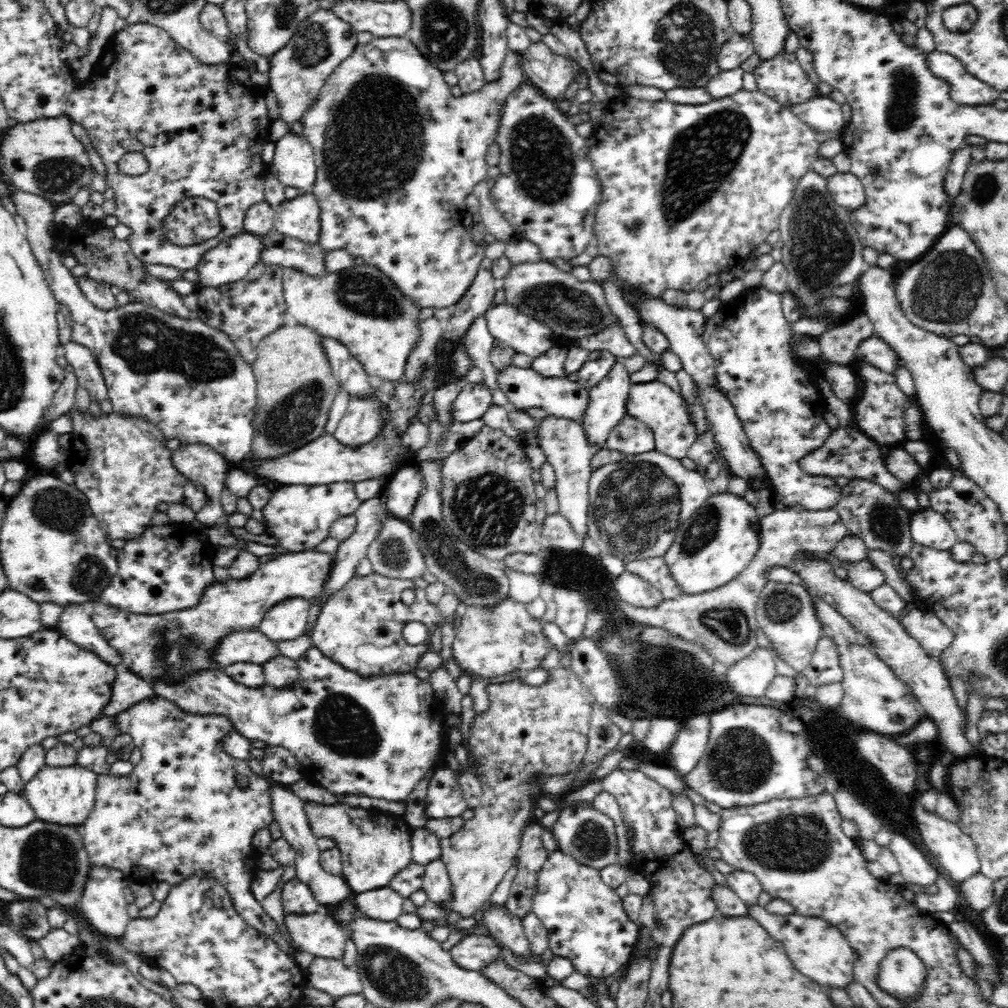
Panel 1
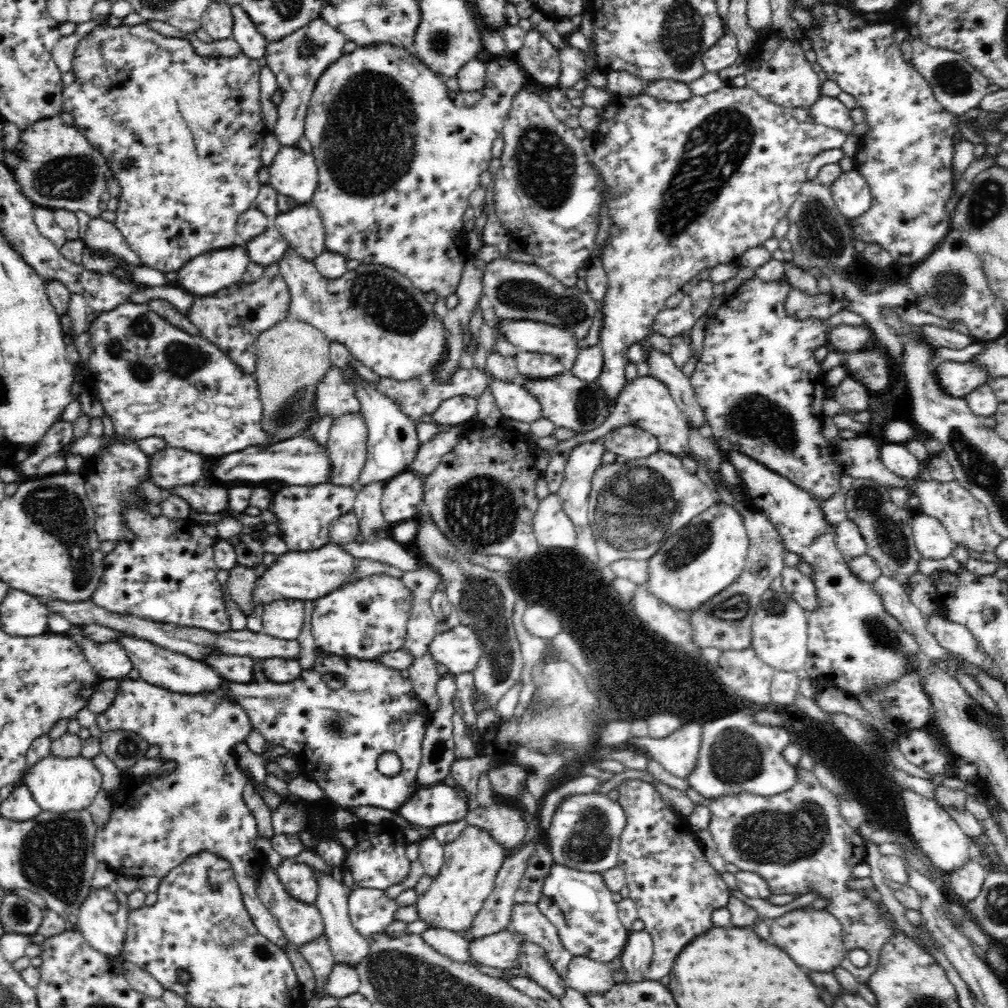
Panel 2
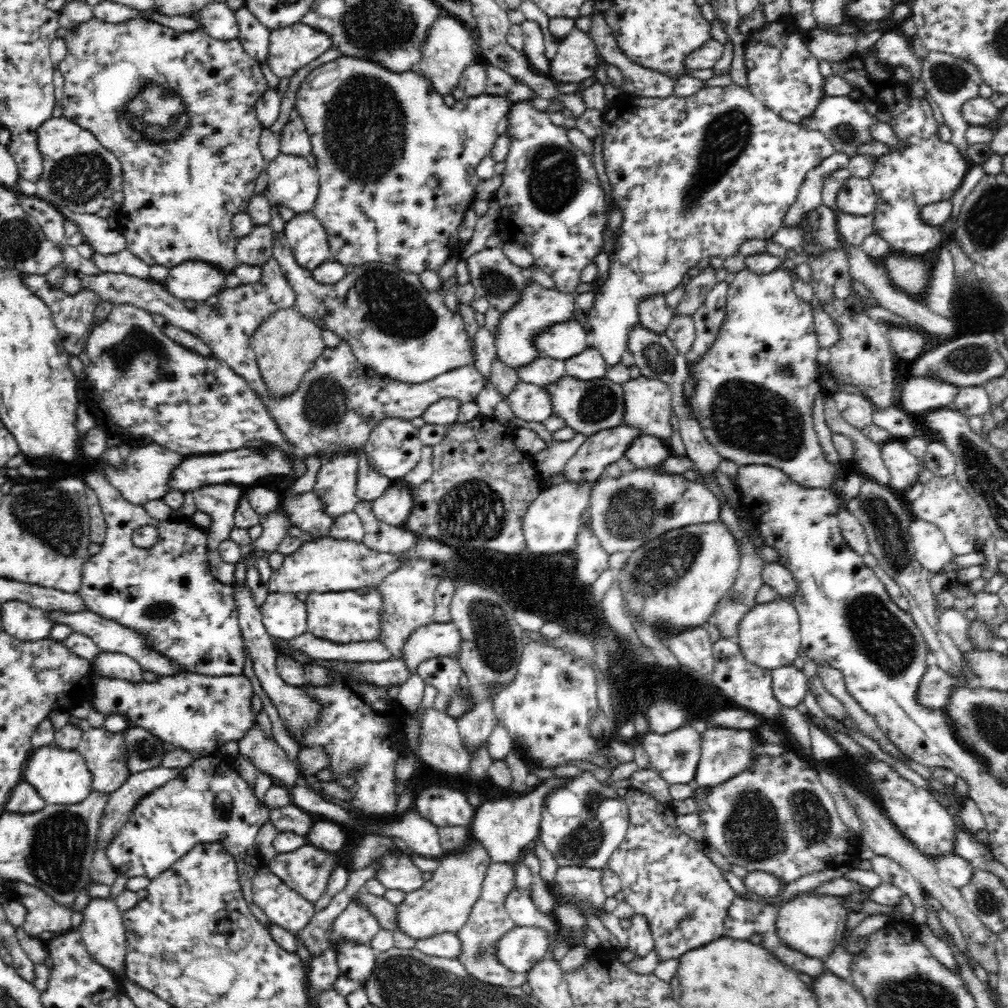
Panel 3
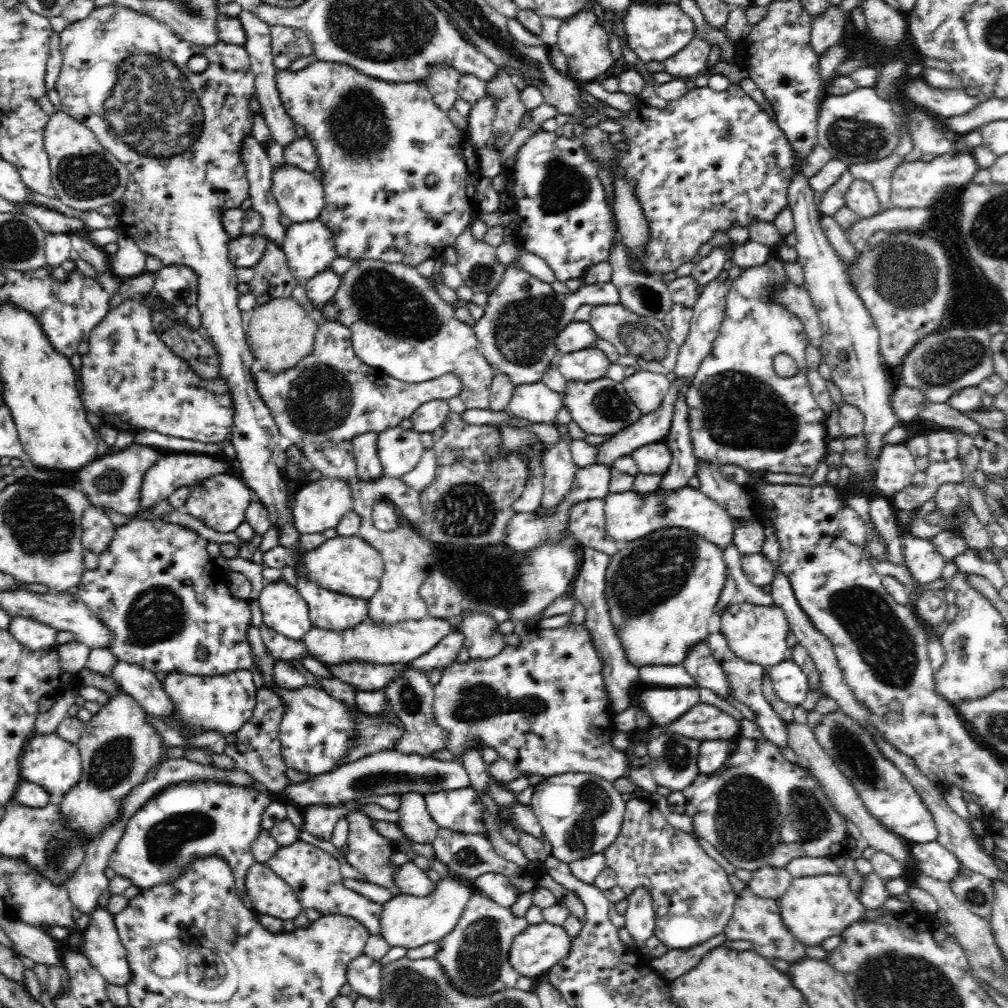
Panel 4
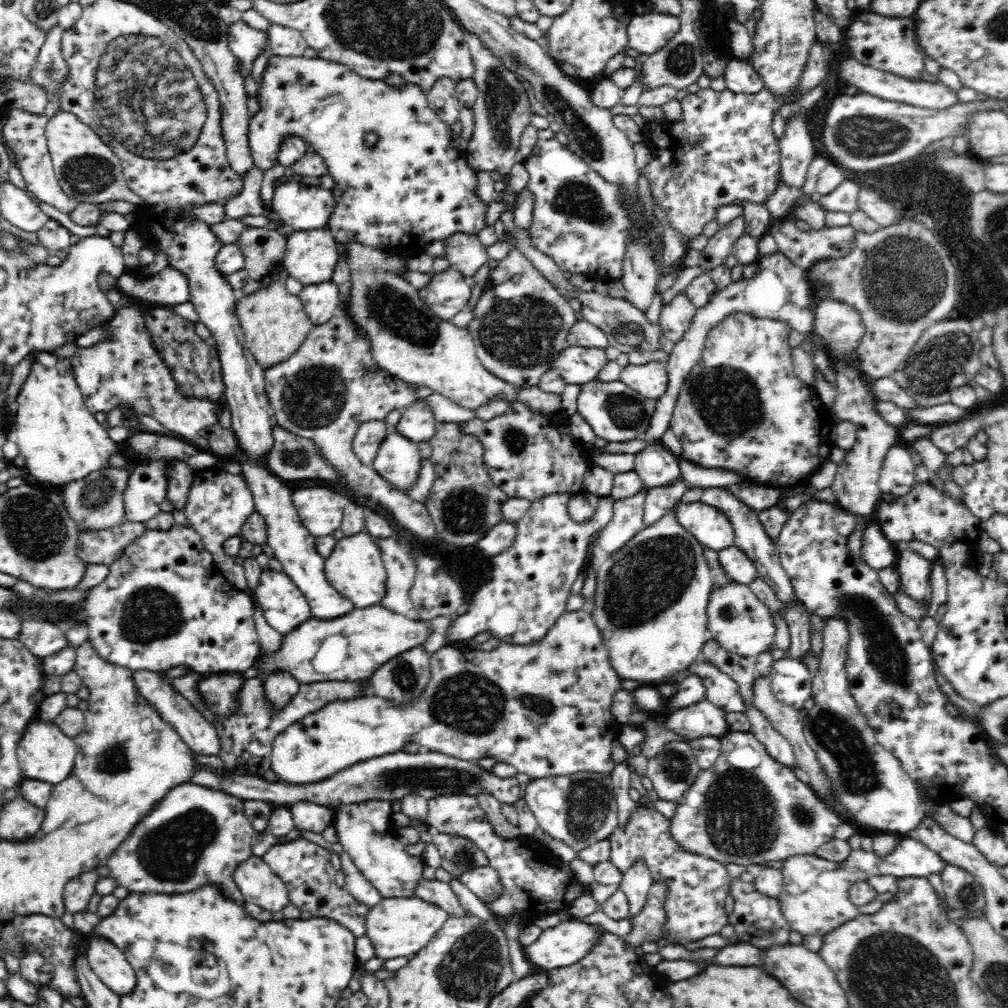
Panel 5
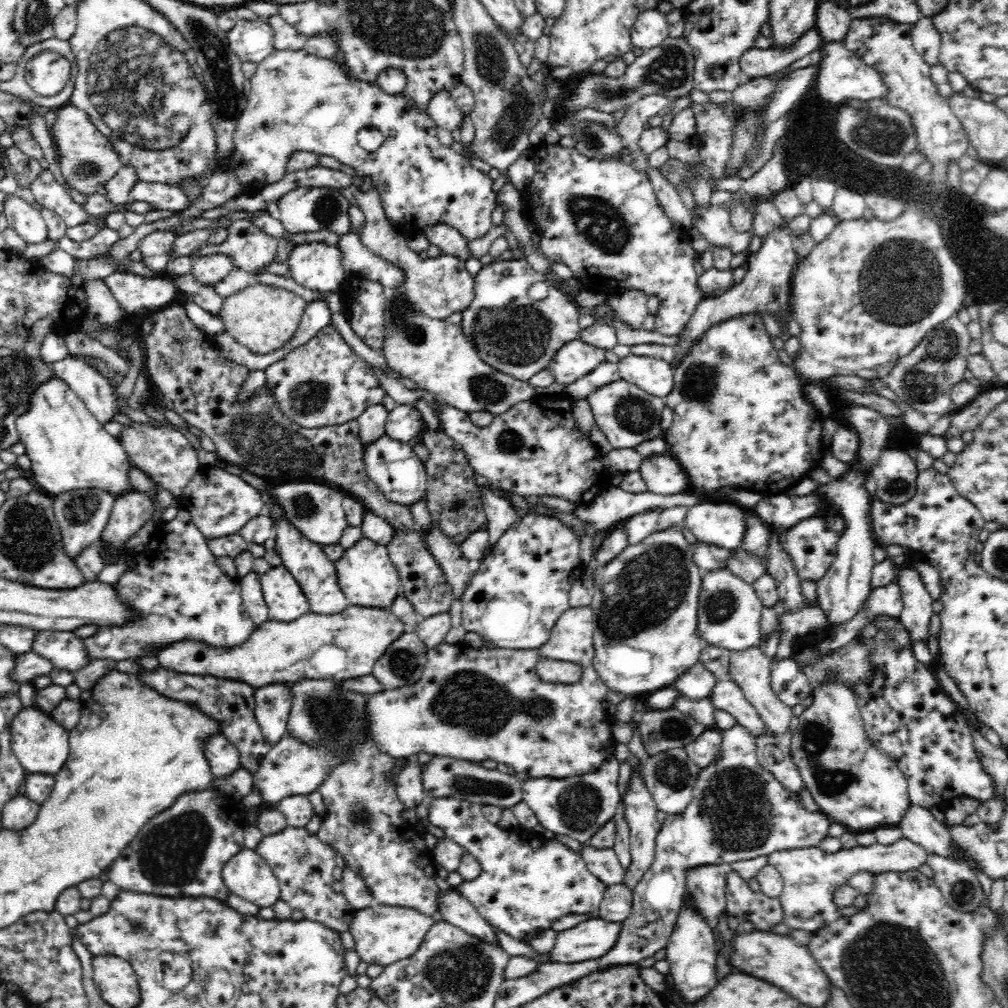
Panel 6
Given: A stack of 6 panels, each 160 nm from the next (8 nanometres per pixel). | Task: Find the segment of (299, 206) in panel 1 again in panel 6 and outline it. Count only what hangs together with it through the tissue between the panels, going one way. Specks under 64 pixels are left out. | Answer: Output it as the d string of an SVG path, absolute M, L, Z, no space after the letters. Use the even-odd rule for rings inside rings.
M323 242L294 244L286 263L289 266L289 276L298 284L322 294L337 292L340 284L346 280L340 249Z

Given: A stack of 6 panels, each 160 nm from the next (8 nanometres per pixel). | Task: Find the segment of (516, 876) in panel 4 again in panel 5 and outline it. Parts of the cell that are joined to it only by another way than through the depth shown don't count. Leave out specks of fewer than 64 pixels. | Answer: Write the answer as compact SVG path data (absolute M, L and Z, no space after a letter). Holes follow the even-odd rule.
M434 831L433 843L442 856L441 867L452 877L460 877L464 872L490 866L488 856L464 836L450 835Z

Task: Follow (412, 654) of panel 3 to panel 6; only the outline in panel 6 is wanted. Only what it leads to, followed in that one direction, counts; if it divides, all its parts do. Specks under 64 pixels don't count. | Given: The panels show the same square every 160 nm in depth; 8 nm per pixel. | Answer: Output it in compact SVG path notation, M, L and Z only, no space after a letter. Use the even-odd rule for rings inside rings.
M349 604L344 611L334 615L318 615L311 612L287 623L264 621L257 625L247 643L233 649L214 649L204 643L200 645L196 641L182 641L160 649L155 657L158 658L159 665L166 670L182 674L208 674L218 678L241 680L256 689L280 682L293 684L304 679L340 681L372 674L376 661L395 640L410 630L398 616L390 613L388 609L355 607Z

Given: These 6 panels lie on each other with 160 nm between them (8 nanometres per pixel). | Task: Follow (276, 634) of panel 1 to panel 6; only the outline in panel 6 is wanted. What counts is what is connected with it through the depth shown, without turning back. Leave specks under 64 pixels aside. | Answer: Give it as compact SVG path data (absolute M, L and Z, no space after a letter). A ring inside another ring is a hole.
M284 565L271 567L260 578L269 620L287 623L311 613L307 596Z

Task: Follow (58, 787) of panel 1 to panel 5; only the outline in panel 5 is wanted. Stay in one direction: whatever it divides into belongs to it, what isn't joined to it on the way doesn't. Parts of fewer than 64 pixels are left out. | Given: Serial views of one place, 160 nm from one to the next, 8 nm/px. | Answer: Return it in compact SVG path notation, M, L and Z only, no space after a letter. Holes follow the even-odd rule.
M32 720L16 747L23 778L50 783L52 786L68 780L75 765L77 746L72 737L64 734L54 722Z

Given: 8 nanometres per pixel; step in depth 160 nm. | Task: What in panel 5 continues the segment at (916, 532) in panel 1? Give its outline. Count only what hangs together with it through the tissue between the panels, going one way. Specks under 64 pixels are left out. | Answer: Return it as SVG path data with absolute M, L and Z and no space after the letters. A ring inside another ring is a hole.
M905 548L898 551L895 567L900 575L901 590L914 600L929 602L932 598L931 572L934 561Z

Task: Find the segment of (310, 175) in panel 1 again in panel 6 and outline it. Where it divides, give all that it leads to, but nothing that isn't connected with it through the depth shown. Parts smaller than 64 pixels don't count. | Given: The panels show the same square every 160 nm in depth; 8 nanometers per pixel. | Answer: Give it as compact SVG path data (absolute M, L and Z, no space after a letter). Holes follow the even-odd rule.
M300 186L282 194L277 201L280 210L279 219L283 222L288 232L318 232L318 230L332 230L339 235L345 235L350 230L349 193L331 187Z

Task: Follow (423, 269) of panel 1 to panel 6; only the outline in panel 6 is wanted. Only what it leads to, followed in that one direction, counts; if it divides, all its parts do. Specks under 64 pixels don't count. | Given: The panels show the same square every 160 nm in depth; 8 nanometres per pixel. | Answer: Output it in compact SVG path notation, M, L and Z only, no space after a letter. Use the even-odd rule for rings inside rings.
M304 49L299 51L283 51L276 50L272 51L270 56L267 56L262 62L257 64L256 72L251 76L251 90L247 103L245 104L244 110L240 113L239 119L237 120L236 132L234 132L234 152L232 153L228 166L223 165L223 169L232 170L239 176L241 185L244 188L244 192L253 192L261 187L266 187L267 184L278 182L282 180L282 177L286 172L286 162L292 152L306 151L315 154L324 154L324 156L330 156L330 158L336 158L338 162L350 166L354 169L356 176L362 180L369 177L371 180L371 187L374 191L378 191L380 195L380 203L382 203L382 209L384 209L384 215L388 222L392 224L394 230L398 230L408 240L414 238L416 234L423 232L423 228L434 226L435 224L446 224L452 226L458 232L462 233L468 240L474 240L480 236L484 236L490 228L493 227L492 212L494 212L494 204L496 204L495 198L497 192L494 192L494 184L490 179L489 175L480 172L477 168L472 166L470 160L466 159L456 151L453 151L449 146L444 146L438 139L438 126L432 117L427 113L426 108L418 108L415 102L409 98L408 93L402 93L400 95L390 95L384 92L374 81L360 80L352 75L344 65L340 65L338 61L330 58L324 58L308 54ZM364 126L374 126L378 128L380 132L386 137L381 151L375 153L367 153L366 150L362 149L357 142L357 134L360 128Z

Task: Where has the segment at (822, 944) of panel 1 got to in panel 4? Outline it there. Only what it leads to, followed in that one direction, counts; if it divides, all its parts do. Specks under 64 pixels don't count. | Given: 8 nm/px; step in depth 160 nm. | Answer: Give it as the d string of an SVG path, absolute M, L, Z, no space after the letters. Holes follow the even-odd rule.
M846 875L794 878L788 892L776 901L780 907L782 922L805 948L820 948L826 938L842 935L845 928L857 923L865 910L865 906L851 892Z

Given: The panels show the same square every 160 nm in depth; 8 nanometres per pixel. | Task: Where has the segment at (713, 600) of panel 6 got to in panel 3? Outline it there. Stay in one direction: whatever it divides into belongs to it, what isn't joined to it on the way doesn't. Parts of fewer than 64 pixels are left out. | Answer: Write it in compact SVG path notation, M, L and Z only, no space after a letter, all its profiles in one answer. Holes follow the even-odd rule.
M778 596L776 599L758 603L748 612L739 626L737 642L746 660L766 669L776 669L785 666L792 666L798 651L801 648L801 632L799 615L795 605L786 598Z

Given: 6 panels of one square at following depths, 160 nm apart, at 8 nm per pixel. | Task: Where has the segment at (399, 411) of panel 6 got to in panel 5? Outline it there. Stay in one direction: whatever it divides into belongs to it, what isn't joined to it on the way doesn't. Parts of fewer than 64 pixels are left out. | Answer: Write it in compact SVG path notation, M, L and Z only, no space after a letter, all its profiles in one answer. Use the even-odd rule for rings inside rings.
M418 399L408 410L402 412L396 431L416 443L424 442L435 435L437 423L428 401Z

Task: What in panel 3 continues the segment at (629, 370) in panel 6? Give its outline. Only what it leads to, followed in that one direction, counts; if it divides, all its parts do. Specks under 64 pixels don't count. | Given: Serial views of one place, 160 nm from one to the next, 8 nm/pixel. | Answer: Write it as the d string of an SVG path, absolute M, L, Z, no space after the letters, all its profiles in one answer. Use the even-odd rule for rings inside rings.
M641 375L626 382L622 388L625 403L622 425L636 428L669 446L673 433L670 423L673 407L668 386Z

